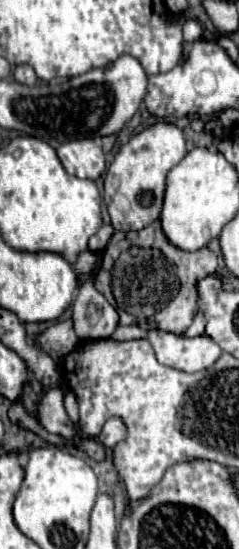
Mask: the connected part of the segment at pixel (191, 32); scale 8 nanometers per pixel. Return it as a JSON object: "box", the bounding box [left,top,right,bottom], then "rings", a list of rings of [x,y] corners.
{"box":[184,19,202,43],"rings":[[[188,19],[186,25],[184,25],[184,41],[186,43],[192,43],[192,41],[198,41],[202,37],[202,29],[198,25],[196,19]]]}

